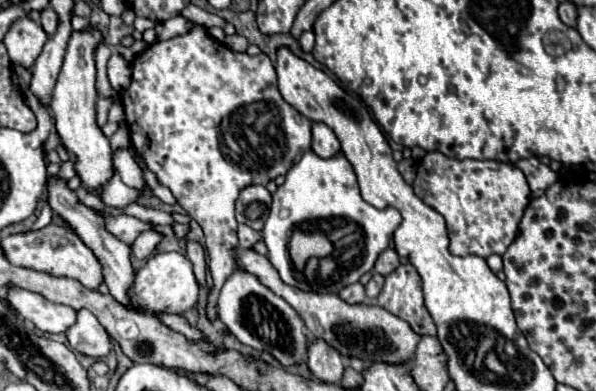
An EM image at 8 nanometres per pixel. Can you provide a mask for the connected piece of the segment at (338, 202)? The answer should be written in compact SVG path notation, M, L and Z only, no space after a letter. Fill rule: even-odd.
M313 151L303 153L299 163L295 163L287 175L285 183L273 193L273 205L269 219L263 227L263 241L269 249L267 259L277 269L283 283L315 293L339 293L343 287L359 281L359 277L373 269L381 251L385 251L393 239L395 229L401 223L401 213L397 209L377 209L369 205L357 185L355 171L343 151L329 159L317 157ZM295 217L305 217L305 221L321 219L323 233L333 241L335 251L331 257L321 259L321 267L305 267L305 275L293 269L287 257L287 233L295 227Z

